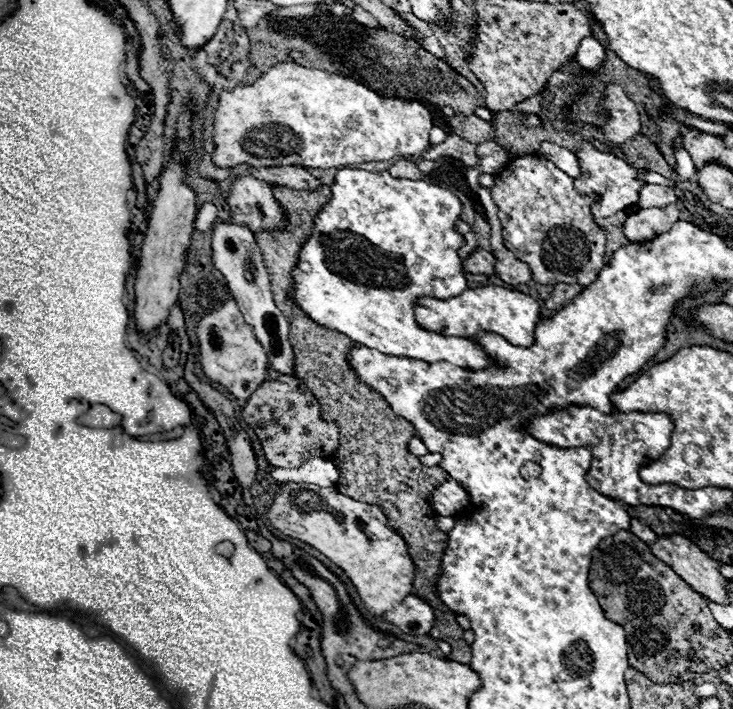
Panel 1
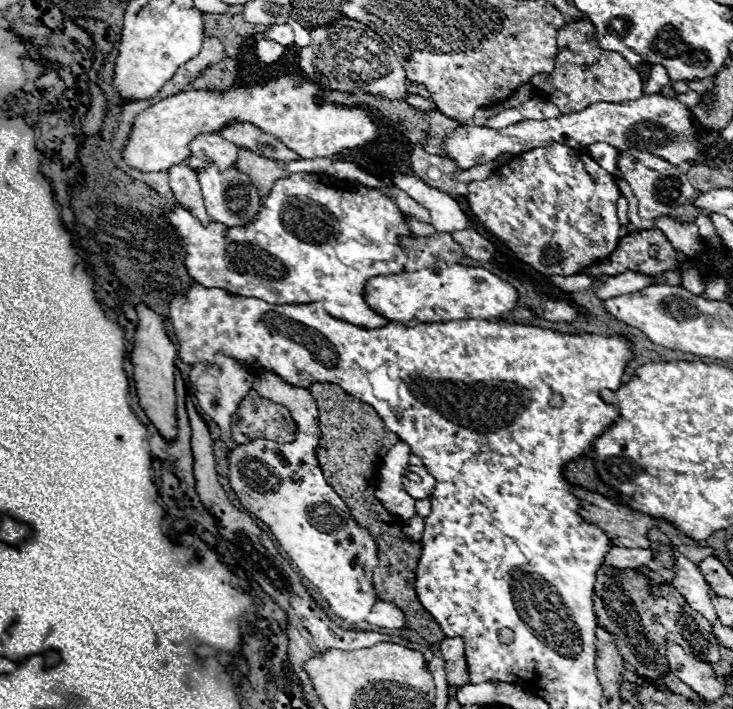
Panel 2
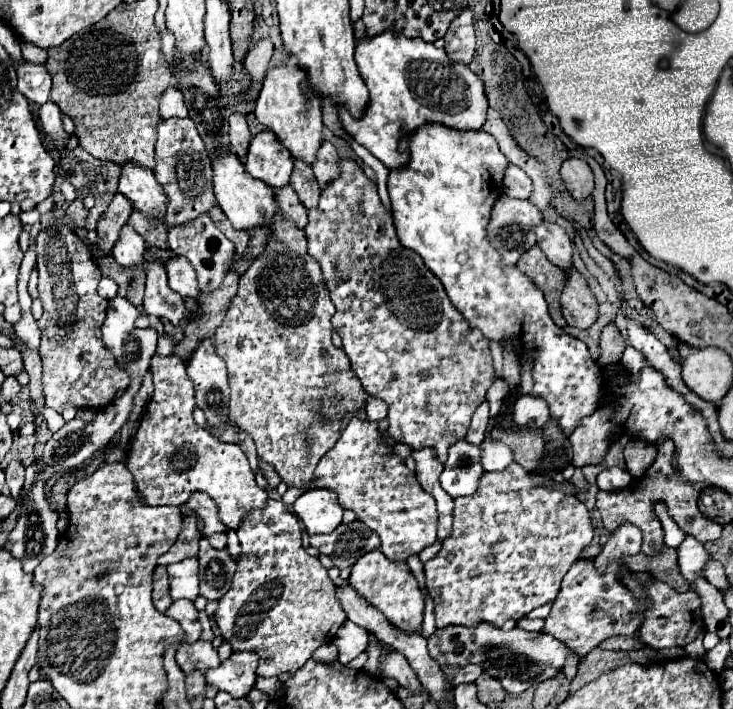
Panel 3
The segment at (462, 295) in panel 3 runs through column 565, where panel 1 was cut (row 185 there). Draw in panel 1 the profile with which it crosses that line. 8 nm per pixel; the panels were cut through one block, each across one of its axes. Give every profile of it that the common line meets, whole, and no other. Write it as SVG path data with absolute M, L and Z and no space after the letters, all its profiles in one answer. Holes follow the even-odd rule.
M342 168L336 172L332 184L332 198L320 208L314 218L312 234L304 242L298 264L292 270L292 288L288 296L316 322L330 330L338 330L362 342L368 348L380 350L388 356L416 358L426 362L450 362L462 368L486 368L492 360L474 342L456 336L442 336L422 330L414 320L414 302L418 296L450 298L466 288L458 246L462 236L452 230L460 218L460 200L426 180L394 178L388 170L368 172L356 168Z

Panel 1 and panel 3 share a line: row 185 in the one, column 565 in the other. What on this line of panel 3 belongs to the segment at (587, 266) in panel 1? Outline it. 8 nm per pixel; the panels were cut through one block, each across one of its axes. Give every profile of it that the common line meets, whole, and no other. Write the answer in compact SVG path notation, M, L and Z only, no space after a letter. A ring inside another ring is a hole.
M512 462L504 472L486 472L472 496L454 500L450 538L446 538L434 560L424 564L426 588L434 600L436 626L474 626L478 622L502 626L506 620L524 618L536 606L554 602L564 574L580 558L582 548L590 544L592 536L594 528L590 514L574 494L548 488L546 494L542 494L542 488L536 486L528 472L516 462Z

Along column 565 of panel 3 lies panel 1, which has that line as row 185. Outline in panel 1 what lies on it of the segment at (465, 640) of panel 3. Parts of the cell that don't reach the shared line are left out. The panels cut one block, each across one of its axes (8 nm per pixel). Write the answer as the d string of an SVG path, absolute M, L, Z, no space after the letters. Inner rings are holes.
M644 184L640 198L638 198L638 206L640 208L660 208L662 204L670 204L676 202L678 196L674 192L674 188L668 186L660 186L660 184Z

